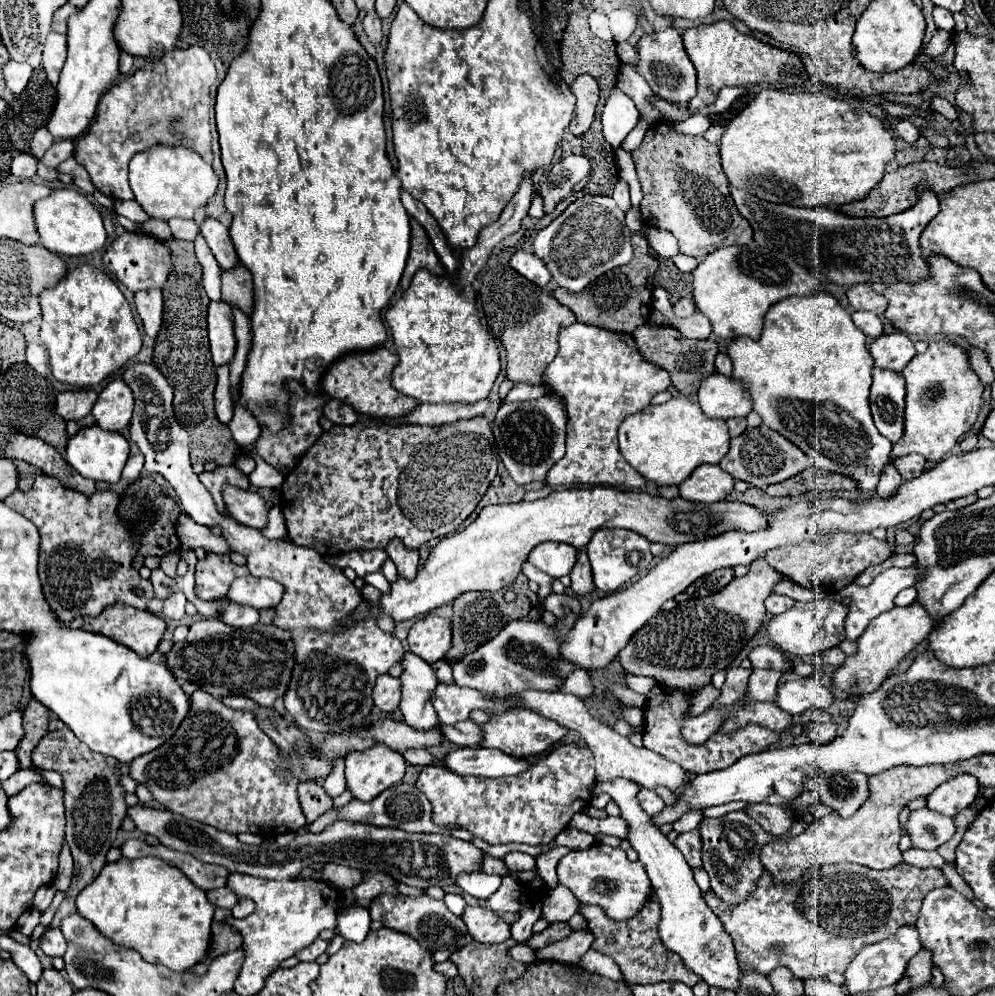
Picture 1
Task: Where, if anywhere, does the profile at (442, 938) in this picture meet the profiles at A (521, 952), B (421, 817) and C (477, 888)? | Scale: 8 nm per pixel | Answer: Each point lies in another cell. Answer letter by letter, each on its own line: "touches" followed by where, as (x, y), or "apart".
A: apart
B: apart
C: apart

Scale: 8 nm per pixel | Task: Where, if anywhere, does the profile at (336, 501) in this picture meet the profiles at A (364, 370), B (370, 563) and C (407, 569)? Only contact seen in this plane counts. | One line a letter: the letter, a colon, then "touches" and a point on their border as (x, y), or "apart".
A: touches (374, 417)
B: touches (354, 550)
C: touches (402, 541)

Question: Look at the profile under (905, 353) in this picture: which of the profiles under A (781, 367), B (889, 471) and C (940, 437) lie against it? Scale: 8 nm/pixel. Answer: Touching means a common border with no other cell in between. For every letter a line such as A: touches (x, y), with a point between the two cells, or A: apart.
A: touches (870, 353)
B: apart
C: touches (909, 363)

